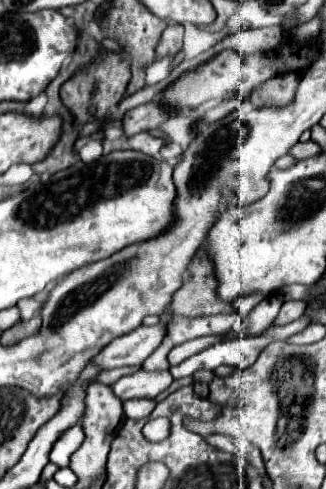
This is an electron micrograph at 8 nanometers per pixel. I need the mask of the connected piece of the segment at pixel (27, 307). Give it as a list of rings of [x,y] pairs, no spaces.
[[[28,298],[28,300],[20,300],[18,302],[18,310],[20,310],[20,320],[30,320],[36,316],[36,312],[40,310],[40,302],[36,302],[34,298]]]

